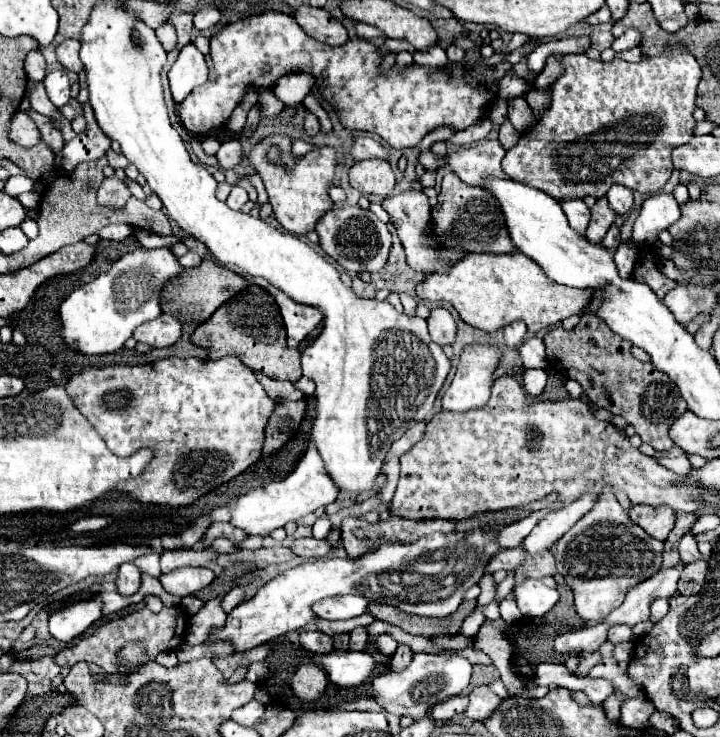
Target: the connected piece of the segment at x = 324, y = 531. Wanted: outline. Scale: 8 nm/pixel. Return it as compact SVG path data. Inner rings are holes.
M323 514L323 516L313 524L313 536L315 536L315 538L327 538L329 532L331 532L331 522L329 522L329 518Z

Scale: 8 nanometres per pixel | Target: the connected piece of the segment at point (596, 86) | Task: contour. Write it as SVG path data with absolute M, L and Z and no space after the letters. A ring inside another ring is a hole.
M671 46L669 52L661 54L661 56L653 56L653 58L643 58L637 64L631 64L627 60L621 58L613 58L611 62L593 62L589 60L585 54L569 54L561 58L563 64L563 72L561 76L551 84L551 104L549 108L543 112L543 116L539 120L535 120L535 124L529 128L529 132L521 134L519 142L507 150L501 168L505 172L505 176L509 176L515 182L523 182L527 186L533 186L537 190L547 192L549 196L553 196L557 202L565 202L565 200L575 200L575 198L585 198L585 196L595 196L601 198L605 196L605 192L613 186L613 184L623 184L631 190L639 190L639 192L647 192L653 194L657 190L661 190L665 186L665 182L669 180L671 172L673 172L673 164L671 164L671 150L679 144L687 144L693 138L693 130L697 120L693 118L693 110L697 108L695 98L697 98L697 86L701 82L701 66L697 64L697 60L685 52L681 46Z

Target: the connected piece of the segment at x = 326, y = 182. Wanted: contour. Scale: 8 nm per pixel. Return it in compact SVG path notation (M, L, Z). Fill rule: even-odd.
M273 134L265 140L261 140L247 156L249 166L255 168L255 172L261 176L267 194L269 194L269 204L273 206L273 214L277 218L277 222L291 234L307 234L311 230L315 230L317 220L329 212L333 208L333 200L329 198L329 188L333 186L333 178L335 178L335 168L337 168L337 150L331 146L321 146L317 150L307 152L301 158L293 156L291 150L293 142L287 142L285 134ZM271 146L279 146L283 152L283 162L285 162L285 170L275 168L267 162L267 150Z

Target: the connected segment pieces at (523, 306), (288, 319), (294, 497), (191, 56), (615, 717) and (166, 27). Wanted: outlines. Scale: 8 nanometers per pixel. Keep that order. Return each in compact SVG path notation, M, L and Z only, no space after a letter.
M519 250L513 254L467 254L455 268L451 268L451 272L425 276L417 286L417 296L427 300L447 300L469 326L479 330L495 332L513 320L523 320L531 334L553 326L571 314L581 314L593 298L591 290L555 284L537 262Z
M239 272L240 276L243 276L247 281L261 286L263 290L267 290L279 310L281 310L281 316L283 316L283 322L285 322L285 330L287 330L287 344L291 348L295 348L319 322L321 322L321 312L311 308L311 306L301 306L297 302L293 302L291 298L283 296L283 292L279 292L275 286L271 286L267 280L263 280L261 277L254 277L244 272Z
M313 444L307 446L303 458L295 466L295 470L279 480L267 484L267 488L255 488L247 494L243 494L233 506L231 506L231 520L235 528L245 530L247 534L261 534L269 536L275 528L283 528L291 520L299 520L311 512L315 512L319 506L331 504L339 496L339 490L335 490L335 484L331 484L331 478L327 476L323 468L323 460Z
M187 44L179 52L177 62L169 70L169 84L171 84L173 100L177 104L183 102L185 96L193 88L197 88L203 82L207 82L207 74L209 74L209 68L205 64L203 54L193 44Z
M614 693L611 694L602 706L606 716L611 721L619 721L620 718L620 707L623 702L623 697L616 696Z
M165 22L165 24L161 24L161 26L159 26L155 32L157 32L157 38L159 38L159 42L163 44L165 52L171 52L171 50L175 48L175 44L177 44L175 26L173 26L171 22Z

